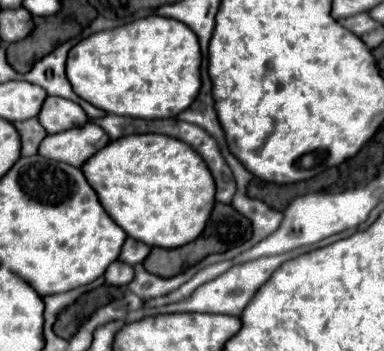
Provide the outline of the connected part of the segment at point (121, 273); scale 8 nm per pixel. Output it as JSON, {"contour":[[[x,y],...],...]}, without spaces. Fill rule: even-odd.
{"contour":[[[114,261],[108,271],[106,271],[106,281],[112,283],[112,285],[118,285],[118,287],[124,287],[128,285],[132,279],[134,279],[134,269],[122,261]]]}

